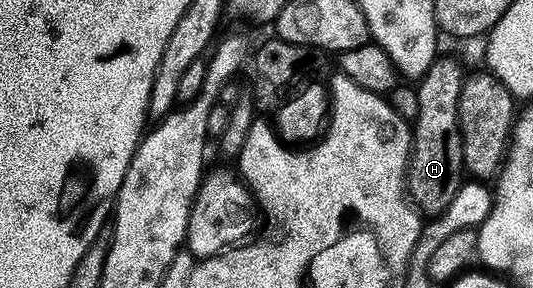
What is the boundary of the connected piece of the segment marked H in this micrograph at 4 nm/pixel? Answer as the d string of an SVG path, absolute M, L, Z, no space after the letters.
M439 56L415 86L418 116L411 122L412 150L405 172L405 184L408 197L425 216L441 214L443 208L447 208L447 204L455 200L455 192L459 192L463 181L465 161L457 105L466 77L467 70L464 70L455 59Z

